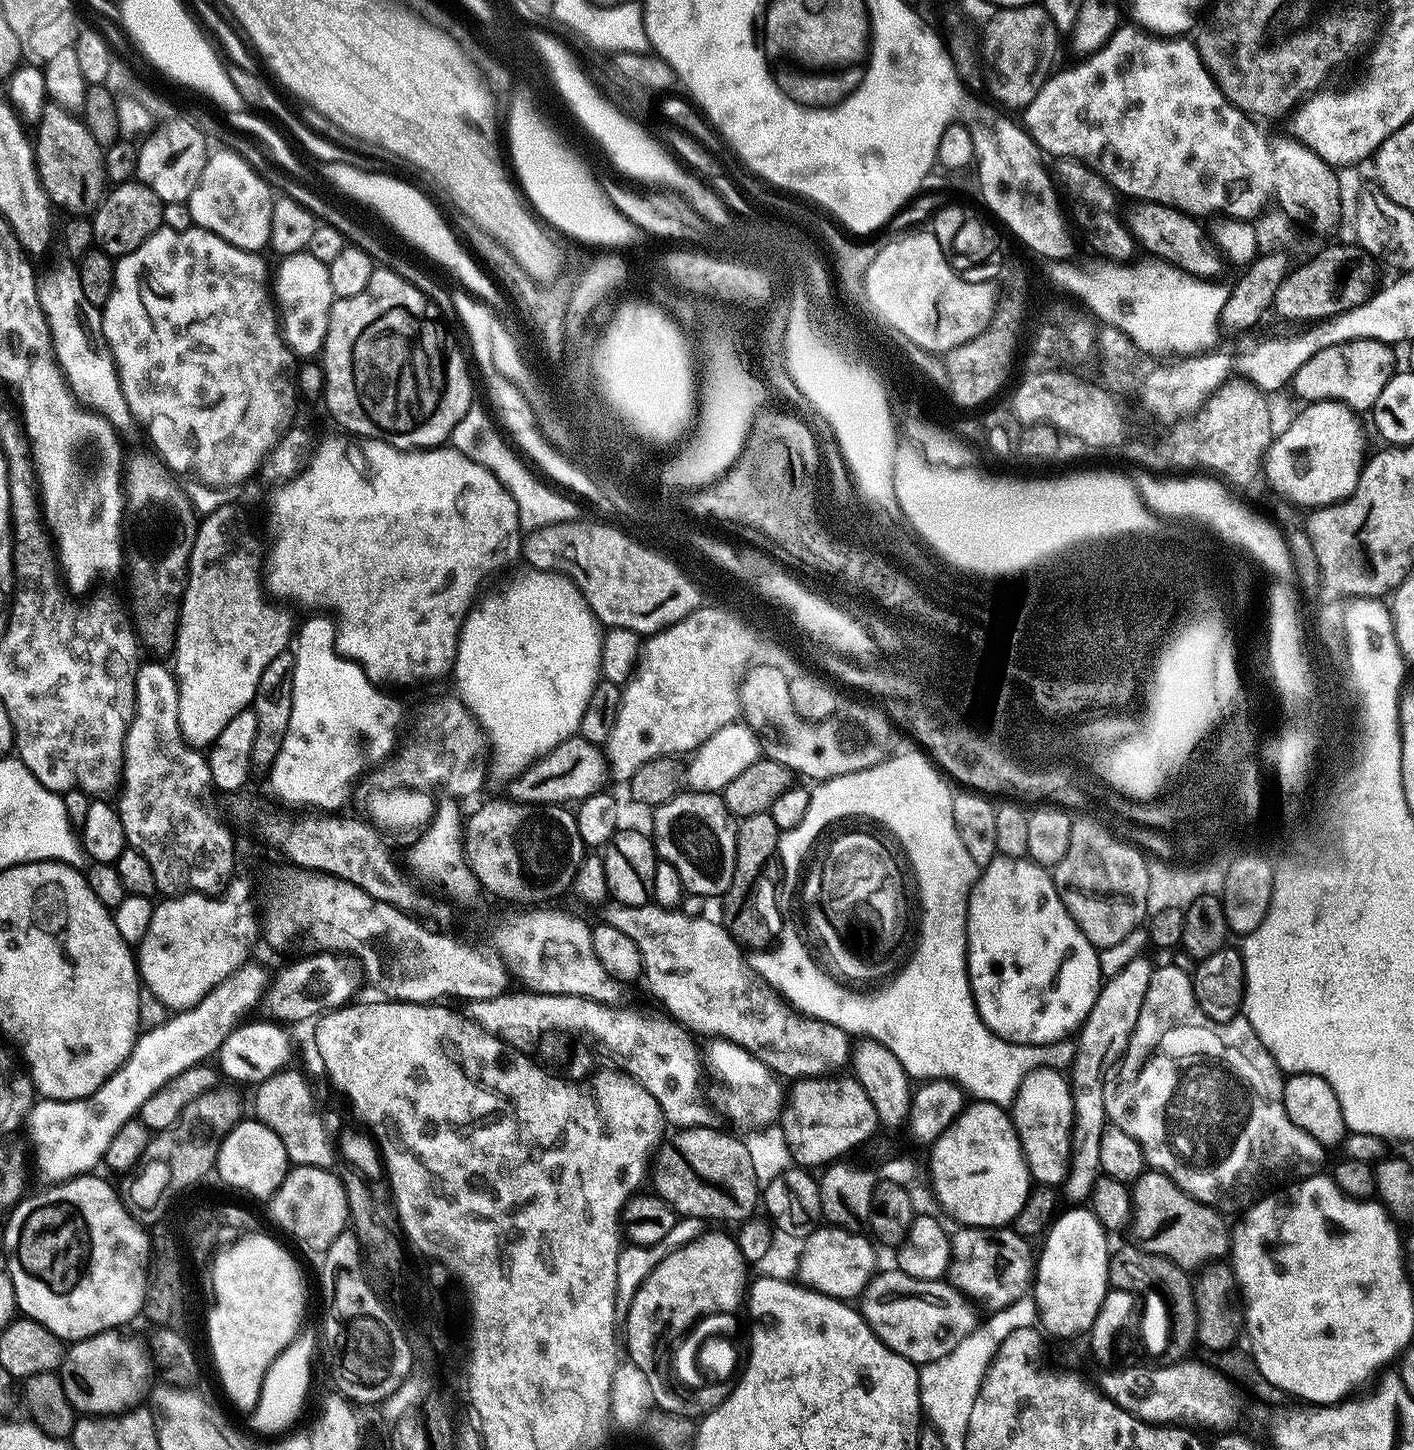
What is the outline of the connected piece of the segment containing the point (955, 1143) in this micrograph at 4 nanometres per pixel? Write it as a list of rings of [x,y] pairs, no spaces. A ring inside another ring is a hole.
[[[983,1102],[969,1103],[964,1111],[960,1113],[960,1117],[934,1141],[930,1151],[932,1151],[932,1188],[936,1191],[936,1196],[940,1199],[941,1206],[954,1219],[960,1220],[956,1222],[969,1228],[1002,1228],[1011,1225],[1015,1221],[1018,1210],[1022,1210],[1022,1202],[1026,1202],[1026,1198],[1028,1197],[1030,1177],[1028,1175],[1028,1164],[1024,1160],[1024,1151],[1020,1145],[1016,1128],[1012,1125],[1011,1115],[1005,1109],[999,1108],[997,1104],[985,1104]]]

